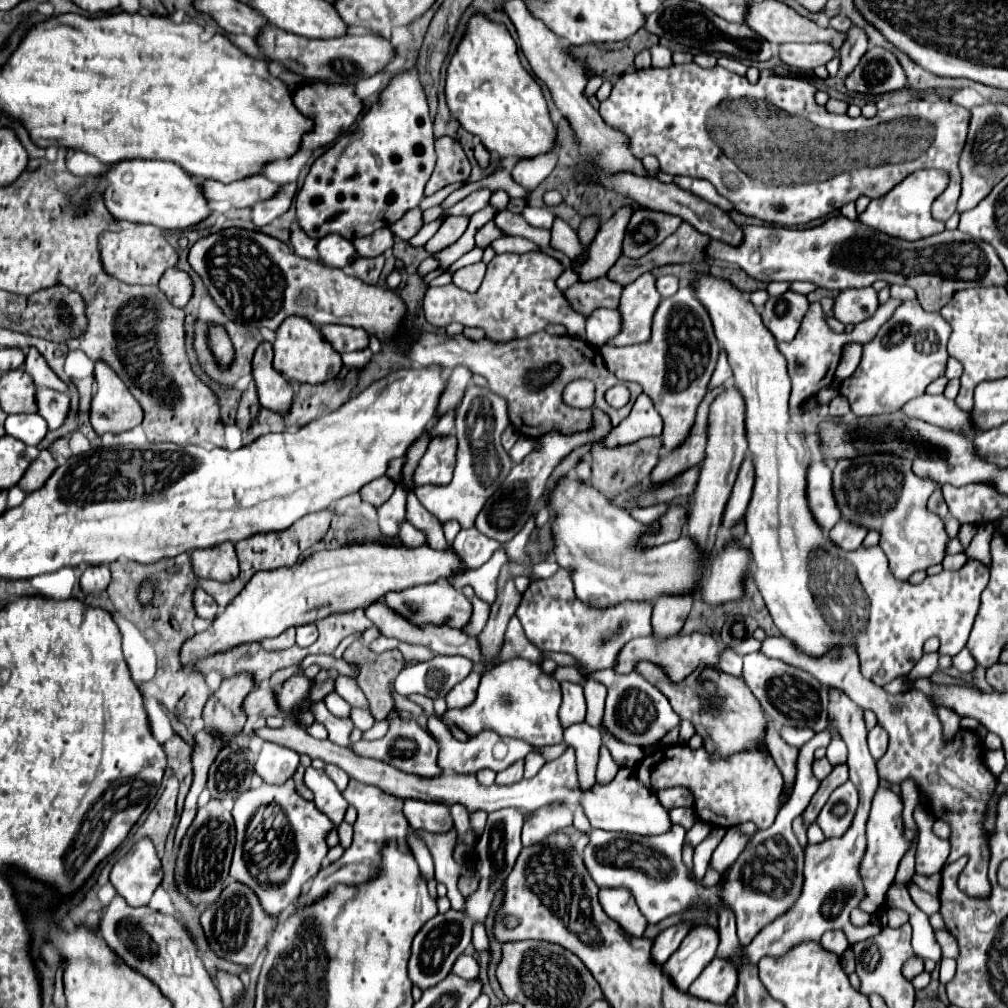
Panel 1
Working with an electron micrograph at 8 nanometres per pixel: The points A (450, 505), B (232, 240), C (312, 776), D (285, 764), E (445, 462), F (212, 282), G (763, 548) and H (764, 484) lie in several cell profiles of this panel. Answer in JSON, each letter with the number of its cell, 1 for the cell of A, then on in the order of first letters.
{"A":1,"B":2,"C":3,"D":4,"E":5,"F":2,"G":6,"H":6}

